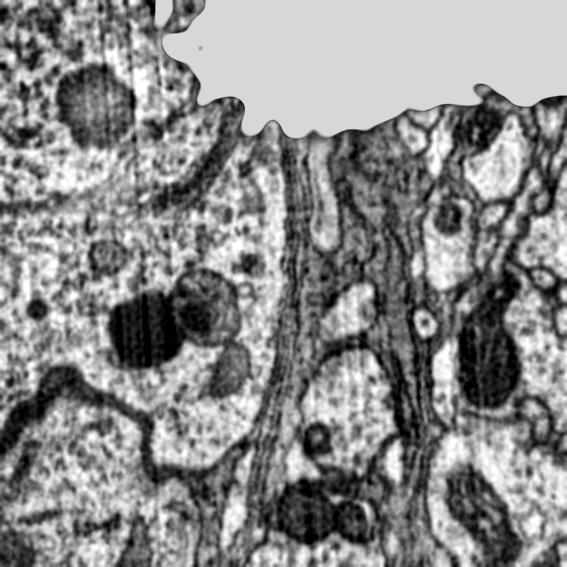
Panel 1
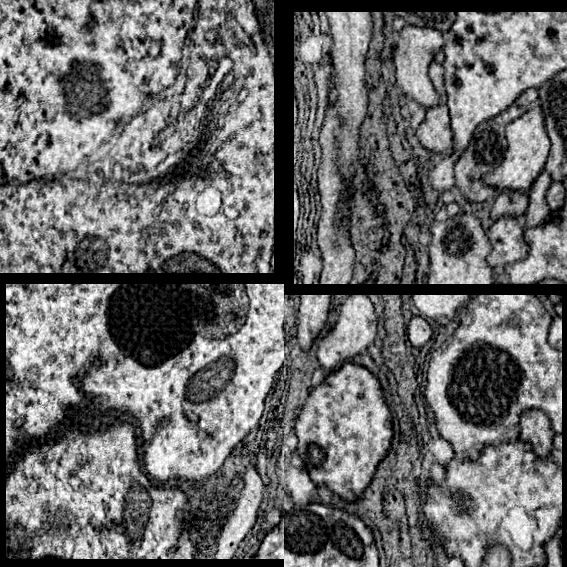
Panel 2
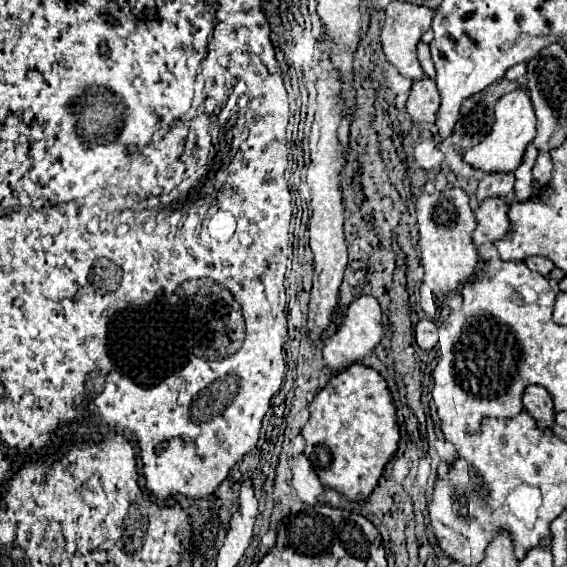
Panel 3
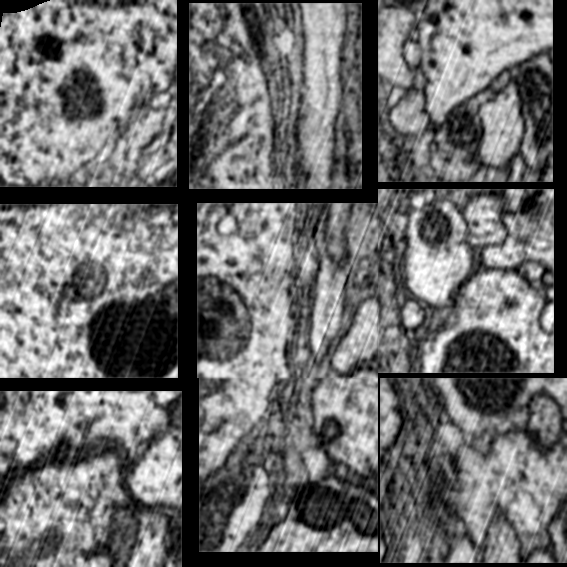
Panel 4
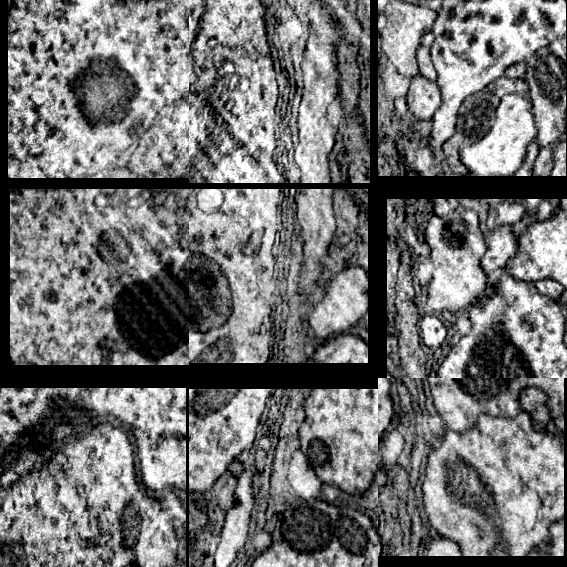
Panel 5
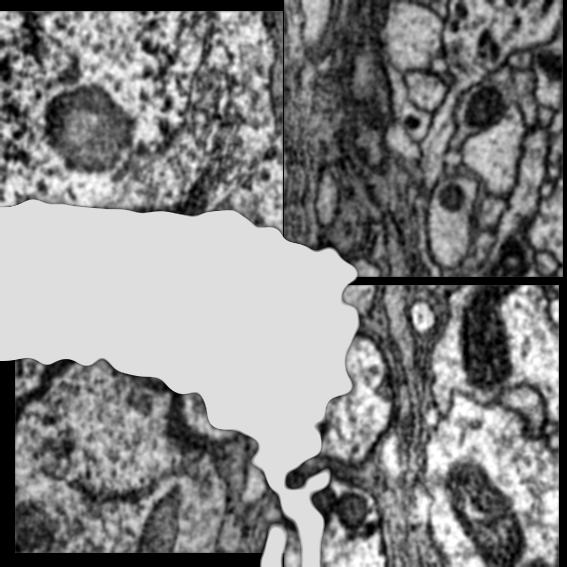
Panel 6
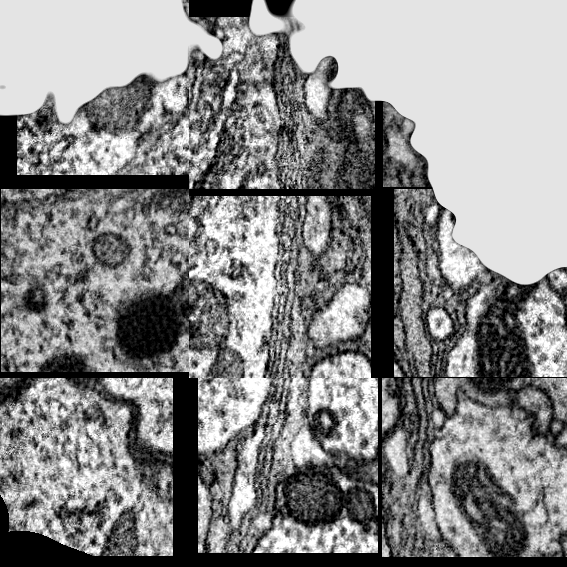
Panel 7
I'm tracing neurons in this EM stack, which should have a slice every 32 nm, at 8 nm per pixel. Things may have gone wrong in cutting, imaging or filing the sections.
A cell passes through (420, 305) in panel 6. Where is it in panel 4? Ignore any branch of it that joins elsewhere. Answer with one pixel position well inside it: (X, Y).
(413, 312)

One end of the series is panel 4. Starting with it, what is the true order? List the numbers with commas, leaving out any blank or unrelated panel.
4, 2, 3, 5, 1, 7, 6

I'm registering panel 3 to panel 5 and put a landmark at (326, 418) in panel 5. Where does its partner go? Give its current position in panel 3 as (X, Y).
(329, 421)

